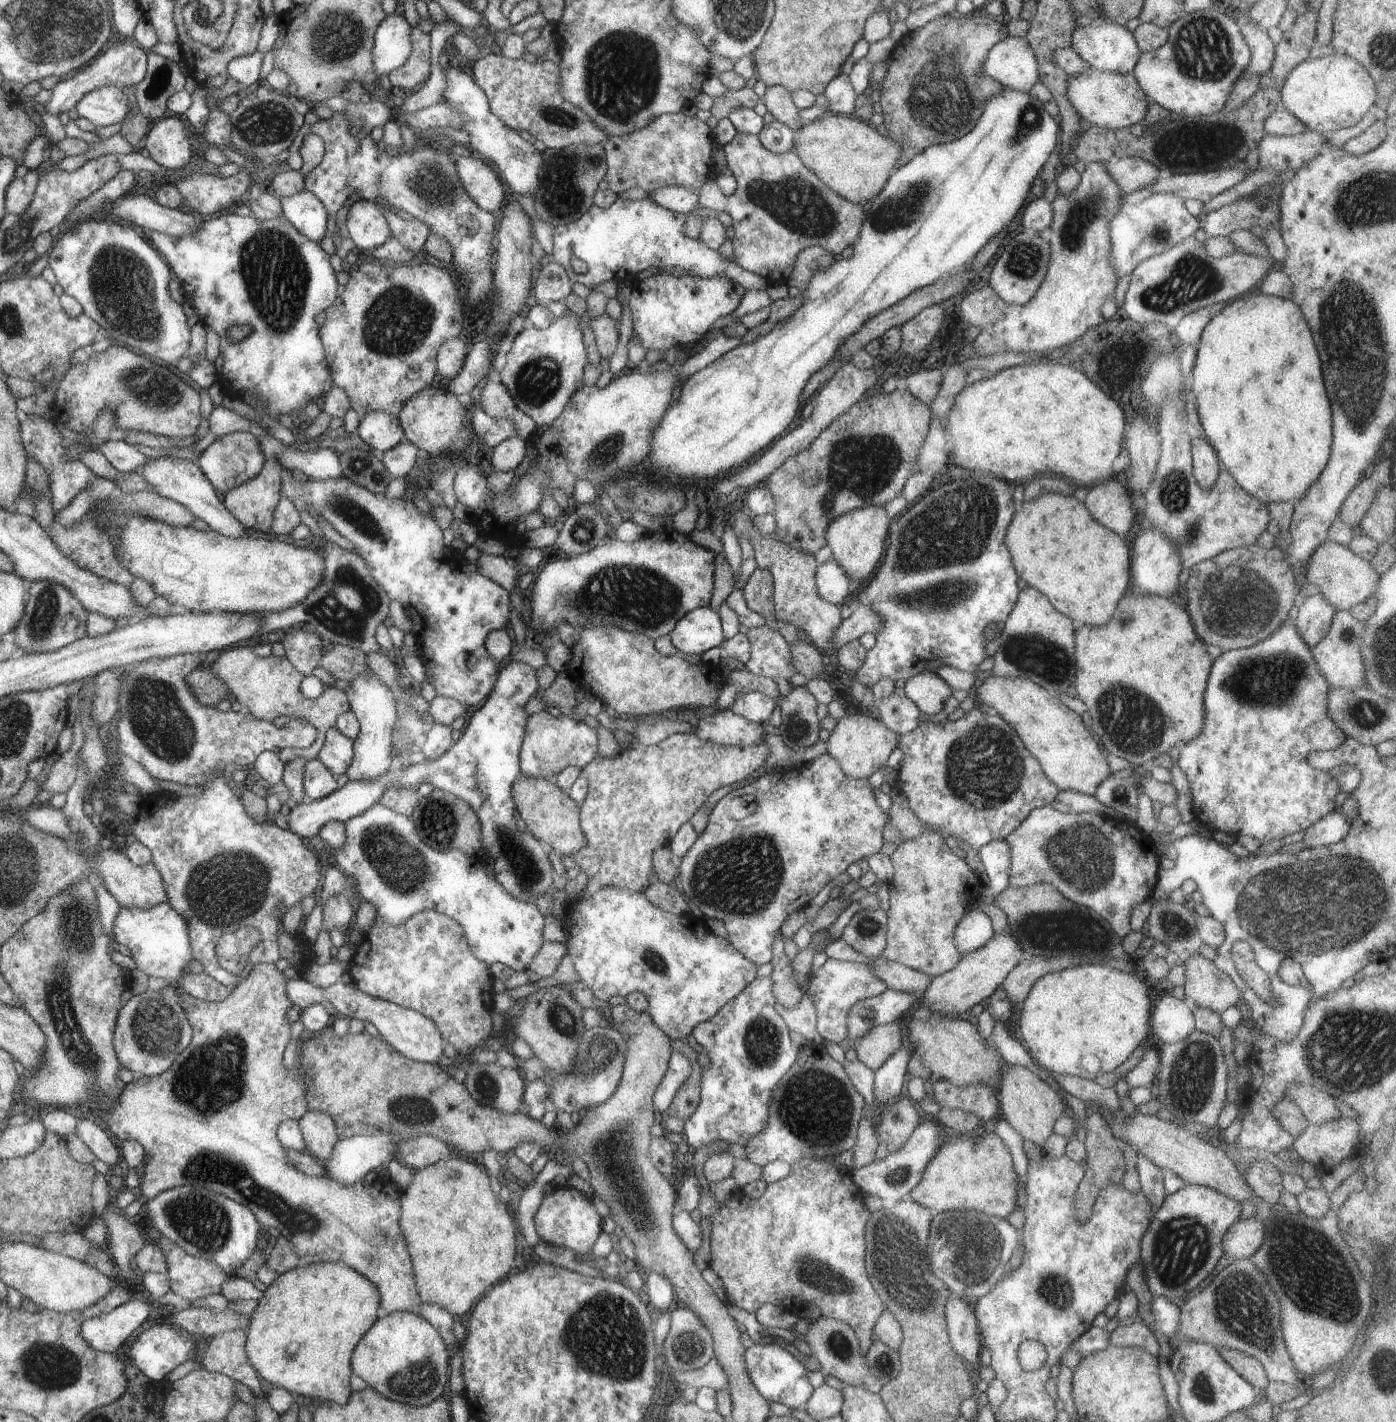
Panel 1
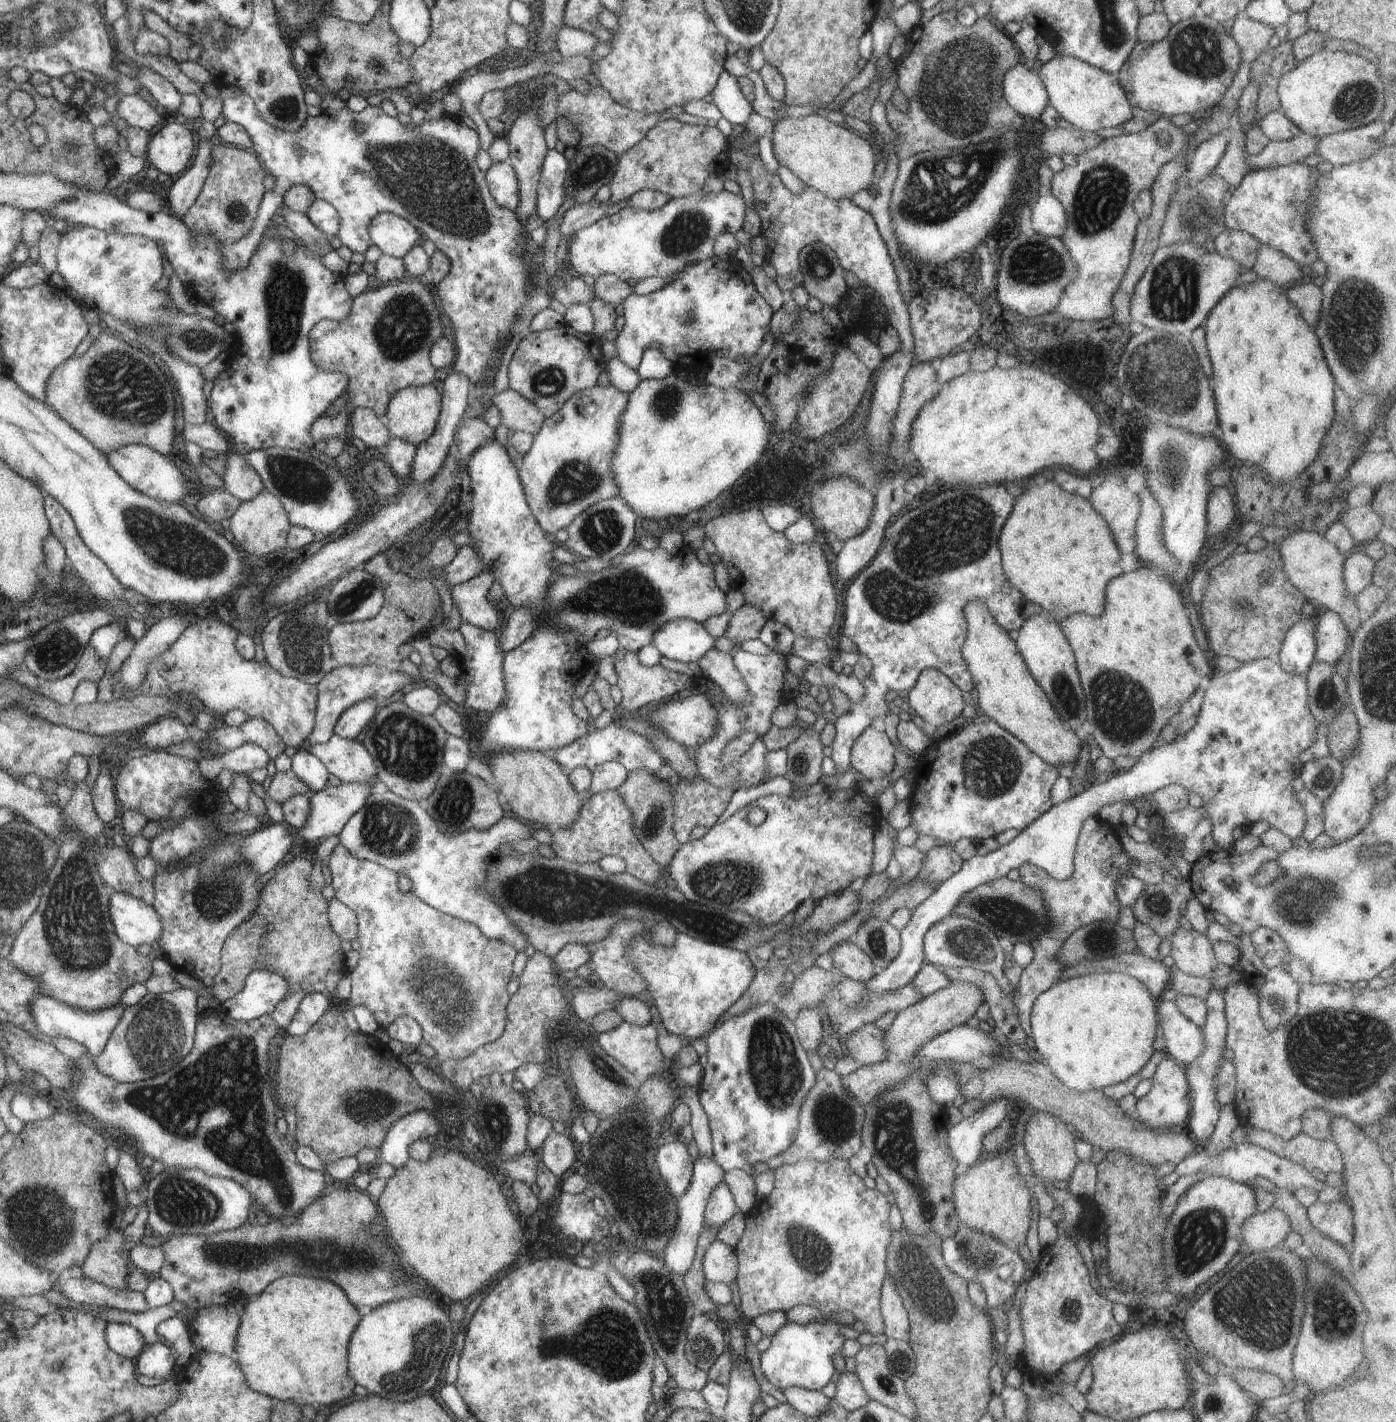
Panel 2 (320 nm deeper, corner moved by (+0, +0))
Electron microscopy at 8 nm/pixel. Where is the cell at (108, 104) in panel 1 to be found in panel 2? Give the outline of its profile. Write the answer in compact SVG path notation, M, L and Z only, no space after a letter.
M122 95L117 111L130 127L144 129L149 133L156 131L167 120L161 109L153 107L140 95Z

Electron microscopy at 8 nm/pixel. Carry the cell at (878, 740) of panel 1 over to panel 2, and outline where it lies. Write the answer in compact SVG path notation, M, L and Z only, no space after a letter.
M870 726L864 729L851 748L851 766L866 782L878 785L884 776L890 776L896 751L884 731Z

